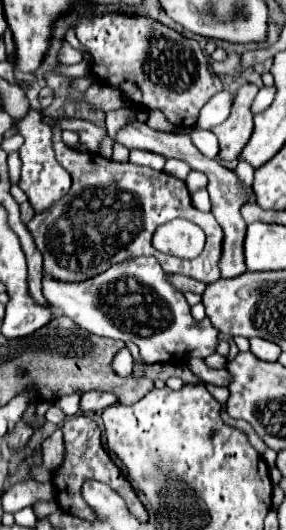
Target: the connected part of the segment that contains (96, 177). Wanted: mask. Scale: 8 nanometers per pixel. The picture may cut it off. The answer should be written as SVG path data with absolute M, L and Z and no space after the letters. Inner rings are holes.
M58 126L52 128L52 144L56 160L68 168L72 176L72 188L64 198L28 222L34 242L44 256L44 268L50 276L58 276L58 280L88 280L90 276L106 272L106 268L116 262L134 256L154 256L164 272L186 274L204 284L220 278L218 262L222 256L224 232L214 220L214 214L204 214L192 206L188 188L182 180L152 168L142 168L130 162L118 164L102 158L100 154L72 150L62 142L62 128ZM174 218L186 218L208 232L208 240L200 256L182 260L150 248L156 228Z

